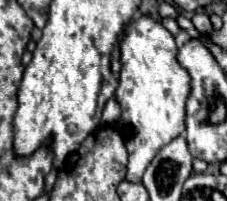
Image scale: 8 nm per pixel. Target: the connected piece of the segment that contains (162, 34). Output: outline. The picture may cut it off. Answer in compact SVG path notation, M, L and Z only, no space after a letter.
M140 16L128 26L128 34L120 42L120 84L116 88L116 100L122 106L120 122L132 128L132 134L124 134L130 154L126 180L140 182L146 166L156 152L170 140L184 132L186 98L190 94L190 74L176 60L178 48L174 36L150 16Z

